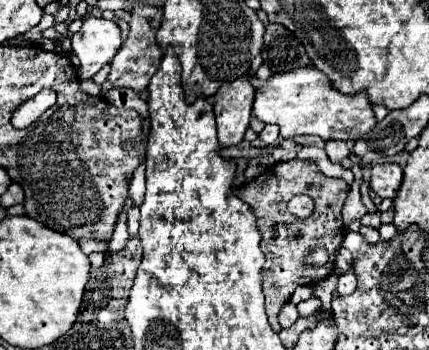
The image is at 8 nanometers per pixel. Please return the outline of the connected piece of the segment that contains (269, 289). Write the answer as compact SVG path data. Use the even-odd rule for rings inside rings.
M291 159L281 161L275 165L269 165L259 177L247 181L241 189L235 191L235 195L245 201L257 215L257 227L261 233L261 251L265 253L267 261L261 271L263 275L263 293L265 293L265 309L269 317L269 325L279 333L281 325L277 321L279 309L291 299L293 291L299 285L315 285L319 275L313 271L313 267L307 267L303 263L303 257L315 247L323 245L329 251L329 263L325 265L323 273L333 269L335 255L343 241L343 219L341 219L341 207L349 197L349 185L343 179L325 177L315 161L303 161L303 159ZM305 193L315 201L315 211L305 221L297 221L287 211L287 199Z

